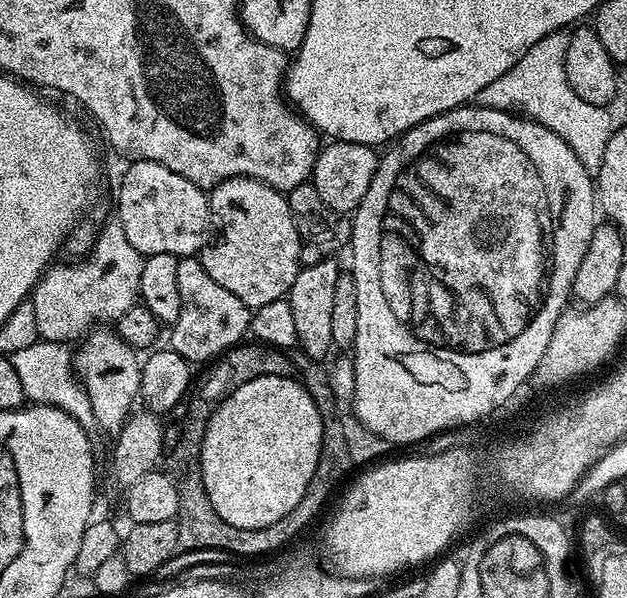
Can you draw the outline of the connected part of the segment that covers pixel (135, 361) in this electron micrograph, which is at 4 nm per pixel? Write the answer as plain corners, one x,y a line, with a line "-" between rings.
98,327
81,342
74,358
75,370
88,391
92,411
98,409
94,421
126,421
132,412
130,404
139,400
141,387
141,369
139,354
128,343
118,338
117,332
105,333
105,328

